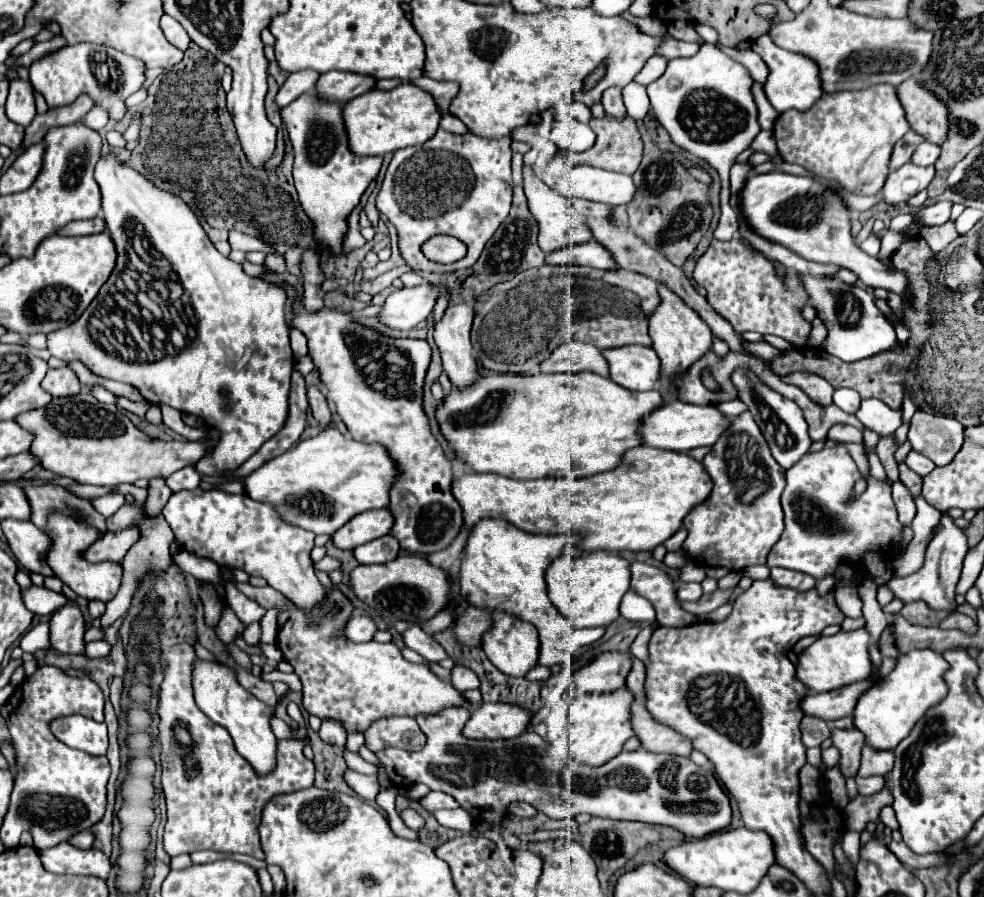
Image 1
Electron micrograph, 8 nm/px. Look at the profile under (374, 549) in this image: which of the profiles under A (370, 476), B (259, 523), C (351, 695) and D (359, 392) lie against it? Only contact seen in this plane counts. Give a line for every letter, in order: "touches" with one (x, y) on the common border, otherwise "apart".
A: apart
B: apart
C: apart
D: touches (397, 541)

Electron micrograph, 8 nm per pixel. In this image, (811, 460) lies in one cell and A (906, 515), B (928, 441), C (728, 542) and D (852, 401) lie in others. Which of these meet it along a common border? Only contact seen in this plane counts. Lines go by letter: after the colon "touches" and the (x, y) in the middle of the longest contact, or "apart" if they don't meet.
A: touches (895, 506)
B: apart
C: touches (783, 518)
D: apart

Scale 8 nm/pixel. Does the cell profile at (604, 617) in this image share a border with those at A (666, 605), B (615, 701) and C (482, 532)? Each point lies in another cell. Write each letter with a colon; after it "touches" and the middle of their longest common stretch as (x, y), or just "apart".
A: touches (630, 576)
B: apart
C: touches (549, 597)

